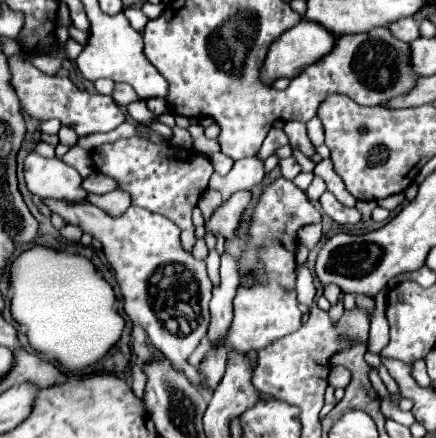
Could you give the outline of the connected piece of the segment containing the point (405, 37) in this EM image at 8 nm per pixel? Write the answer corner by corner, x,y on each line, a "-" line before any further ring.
400,18
396,22
390,22
386,26
386,30
390,30
390,34
402,42
410,42
410,40
416,40
418,38
418,24
414,18

